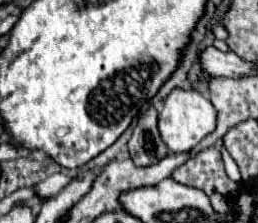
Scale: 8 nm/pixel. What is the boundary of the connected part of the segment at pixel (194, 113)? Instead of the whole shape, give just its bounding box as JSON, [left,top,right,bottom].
[159,88,217,152]

